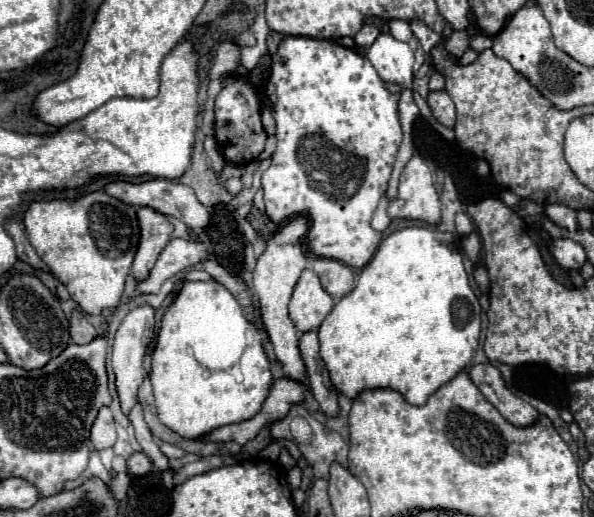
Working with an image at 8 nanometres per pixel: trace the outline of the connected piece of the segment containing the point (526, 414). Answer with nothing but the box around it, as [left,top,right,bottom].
[468,364,538,426]

